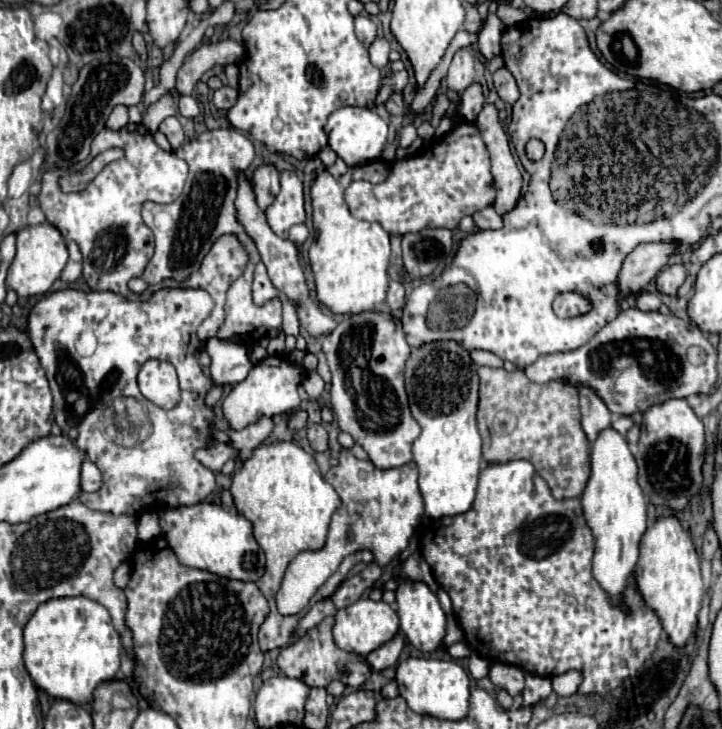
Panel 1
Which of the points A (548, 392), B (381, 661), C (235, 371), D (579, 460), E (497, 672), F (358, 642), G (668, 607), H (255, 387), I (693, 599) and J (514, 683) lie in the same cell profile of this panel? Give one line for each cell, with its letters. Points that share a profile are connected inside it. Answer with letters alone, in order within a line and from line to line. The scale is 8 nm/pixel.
A D
B
C
E J
F
G I
H

